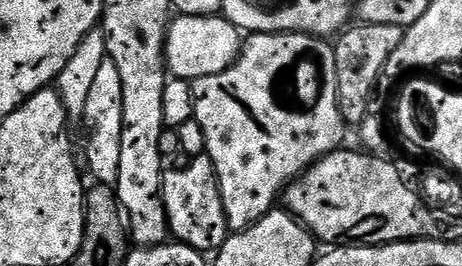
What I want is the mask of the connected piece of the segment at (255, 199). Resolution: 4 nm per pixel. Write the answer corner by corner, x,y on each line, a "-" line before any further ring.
275,31
274,33
252,33
243,40
240,55
222,73
214,73
210,77
202,77
192,83
195,119
202,125
202,137
206,137
204,150
209,161
216,170
216,180
220,186
222,209
226,209
229,232
245,231
250,225
257,223
263,215
277,206
287,187
299,175
304,174
313,163
324,155
328,155
341,146
346,124
338,105
338,73
336,72
336,49
327,38
319,35
303,35
297,31

